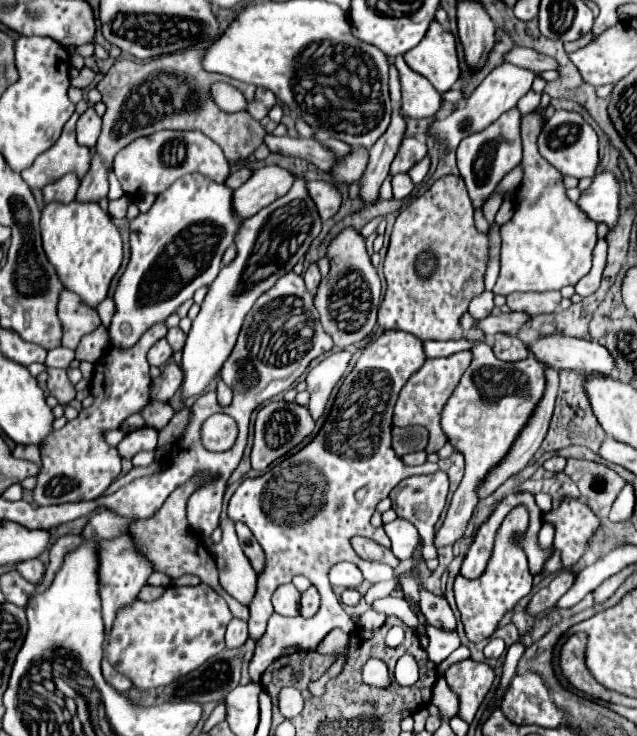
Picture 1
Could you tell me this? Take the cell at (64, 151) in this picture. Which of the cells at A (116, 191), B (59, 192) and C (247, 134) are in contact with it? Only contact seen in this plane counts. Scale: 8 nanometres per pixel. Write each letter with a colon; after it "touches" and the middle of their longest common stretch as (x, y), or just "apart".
A: apart
B: touches (61, 178)
C: touches (88, 168)

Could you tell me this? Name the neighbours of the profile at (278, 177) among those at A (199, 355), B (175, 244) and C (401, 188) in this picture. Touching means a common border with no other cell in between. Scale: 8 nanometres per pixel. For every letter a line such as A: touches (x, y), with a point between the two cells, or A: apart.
A: touches (271, 201)
B: touches (232, 208)
C: apart

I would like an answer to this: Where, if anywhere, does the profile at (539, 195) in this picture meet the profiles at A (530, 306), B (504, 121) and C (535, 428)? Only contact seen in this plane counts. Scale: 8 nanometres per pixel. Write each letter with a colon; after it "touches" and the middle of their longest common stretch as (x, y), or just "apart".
A: touches (532, 291)
B: touches (521, 139)
C: apart

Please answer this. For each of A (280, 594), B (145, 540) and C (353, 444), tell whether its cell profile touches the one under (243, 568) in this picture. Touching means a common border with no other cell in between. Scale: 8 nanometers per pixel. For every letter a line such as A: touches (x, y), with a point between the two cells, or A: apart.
A: apart
B: touches (220, 582)
C: touches (255, 591)

